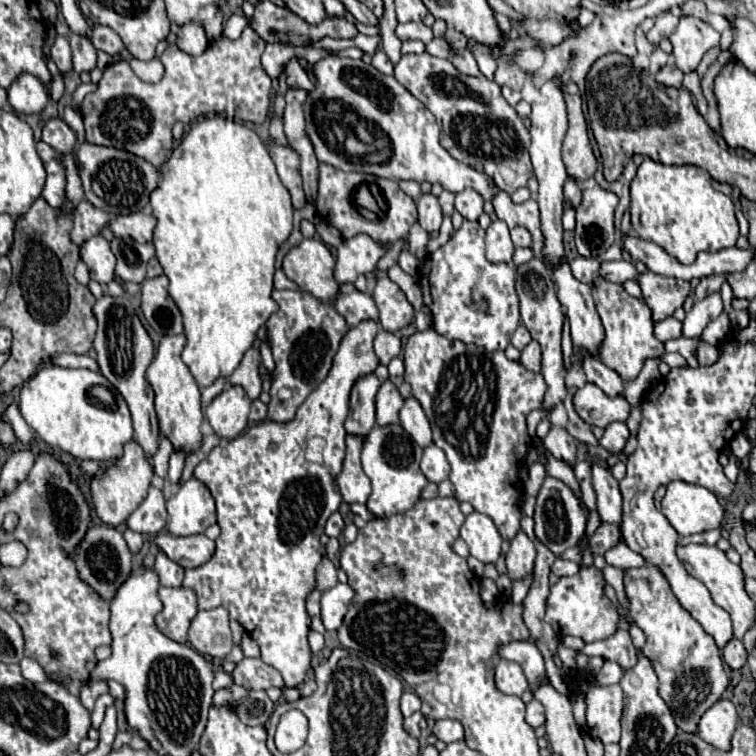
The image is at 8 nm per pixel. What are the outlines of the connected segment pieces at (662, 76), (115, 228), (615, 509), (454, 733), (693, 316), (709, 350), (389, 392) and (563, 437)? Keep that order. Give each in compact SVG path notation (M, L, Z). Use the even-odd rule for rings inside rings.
M666 64L666 66L656 74L656 80L658 80L658 82L662 80L664 86L680 88L680 86L682 86L682 76L684 76L684 74L682 74L674 64Z
M134 212L128 216L116 216L108 228L116 238L134 238L136 242L152 242L152 232L156 226L156 218L144 212Z
M588 460L592 466L592 486L598 496L598 512L604 522L622 522L622 496L618 480L600 462Z
M436 720L432 732L444 744L450 744L450 742L456 742L456 740L464 738L464 728L458 720Z
M714 292L700 302L696 300L692 310L686 314L686 318L682 322L682 336L698 338L702 334L702 330L722 314L722 310L724 310L724 304L720 298L720 292Z
M700 340L698 346L696 346L696 354L698 354L698 364L702 366L708 366L708 364L714 364L718 360L718 348Z
M390 380L384 382L376 396L376 424L378 426L398 424L398 410L402 408L402 402L404 400L396 386Z
M552 424L548 436L544 438L544 446L560 460L566 460L568 464L576 462L576 440L566 432L566 428Z

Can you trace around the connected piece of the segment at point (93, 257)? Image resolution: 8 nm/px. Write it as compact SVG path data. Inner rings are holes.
M102 234L92 236L80 246L80 258L88 266L90 278L100 282L102 286L114 278L116 258L110 250L110 242Z

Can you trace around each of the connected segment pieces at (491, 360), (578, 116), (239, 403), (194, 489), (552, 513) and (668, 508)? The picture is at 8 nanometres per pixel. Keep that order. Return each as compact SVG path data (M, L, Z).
M434 328L414 332L408 338L404 348L404 366L404 380L412 386L414 398L420 402L432 424L434 444L442 448L450 462L450 482L454 484L456 498L460 502L470 502L476 512L490 516L502 540L512 542L514 534L520 530L520 502L524 496L518 474L532 442L526 430L526 416L530 410L542 406L542 398L546 394L546 382L542 374L534 374L520 362L508 360L504 352L486 352L474 344L448 340Z
M566 94L566 102L568 102L570 126L564 138L562 158L564 158L568 174L576 182L582 182L594 176L598 162L596 162L590 138L588 138L588 124L582 112L582 98L578 94Z
M228 386L204 410L214 432L224 440L234 440L248 424L250 398L238 386Z
M196 478L184 482L176 496L166 502L168 532L172 536L204 534L216 522L216 506L210 490Z
M546 478L538 498L536 498L536 536L538 540L548 546L552 552L556 552L556 556L560 556L566 548L572 548L580 542L580 538L586 532L586 510L582 508L580 498L574 494L574 490L564 484L558 478Z
M670 482L662 498L662 514L680 536L688 536L718 528L722 506L716 496L702 486Z

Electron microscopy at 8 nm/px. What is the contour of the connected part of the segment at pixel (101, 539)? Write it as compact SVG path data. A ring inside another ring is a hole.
M98 524L90 526L82 542L76 546L74 564L78 570L78 578L82 578L82 582L86 582L98 596L110 602L110 598L114 598L114 590L118 590L118 586L122 586L122 582L126 582L126 578L130 576L132 554L126 546L126 540L122 538L122 532L112 526Z

